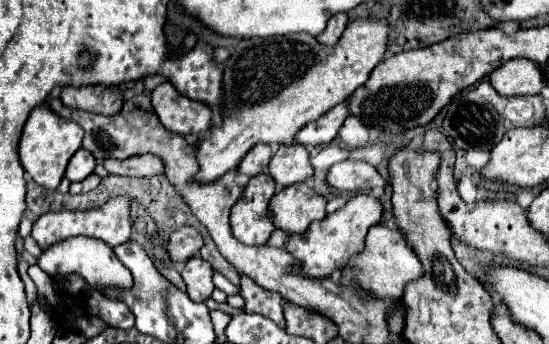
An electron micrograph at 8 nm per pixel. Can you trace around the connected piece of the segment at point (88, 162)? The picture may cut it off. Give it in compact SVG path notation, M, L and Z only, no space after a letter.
M81 148L81 150L77 150L77 152L73 154L73 158L69 160L65 176L67 176L71 182L81 182L81 180L85 180L89 174L93 174L95 166L97 166L95 156L93 156L91 152L87 152L85 148Z

